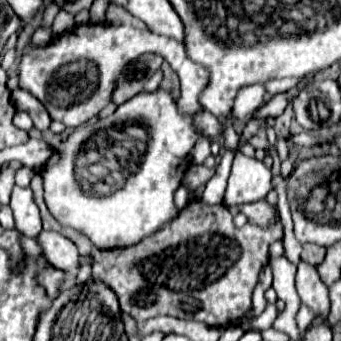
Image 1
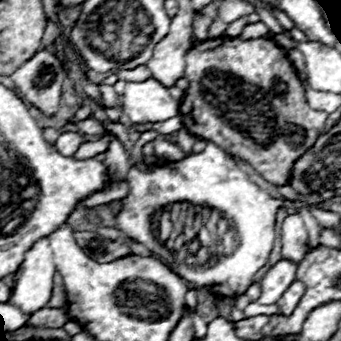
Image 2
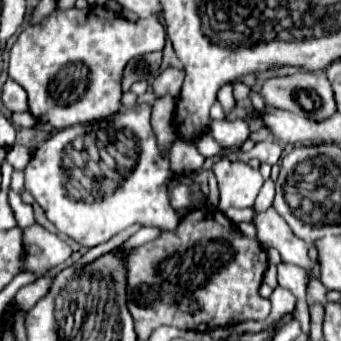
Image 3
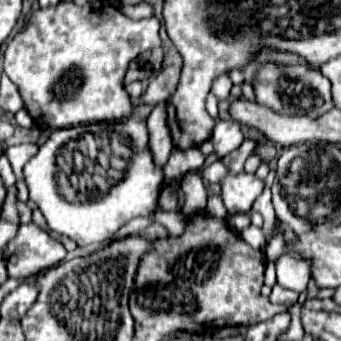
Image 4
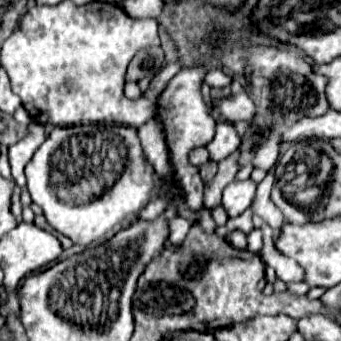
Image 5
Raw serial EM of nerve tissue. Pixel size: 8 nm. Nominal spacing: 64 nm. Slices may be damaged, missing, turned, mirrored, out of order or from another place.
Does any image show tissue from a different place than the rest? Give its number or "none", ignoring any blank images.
none

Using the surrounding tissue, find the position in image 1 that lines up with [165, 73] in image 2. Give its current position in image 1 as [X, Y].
[259, 213]

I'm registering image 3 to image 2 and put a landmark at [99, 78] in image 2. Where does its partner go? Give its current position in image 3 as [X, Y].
[286, 153]

